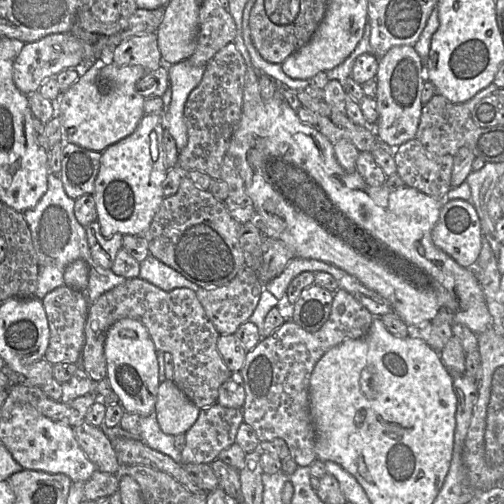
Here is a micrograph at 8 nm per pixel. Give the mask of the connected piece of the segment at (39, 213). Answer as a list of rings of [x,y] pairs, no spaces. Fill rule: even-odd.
[[[49,173],[47,191],[37,205],[23,213],[29,226],[35,253],[40,265],[66,268],[72,262],[83,258],[90,267],[94,265],[87,241],[86,229],[74,215],[75,200],[70,198],[57,175]]]

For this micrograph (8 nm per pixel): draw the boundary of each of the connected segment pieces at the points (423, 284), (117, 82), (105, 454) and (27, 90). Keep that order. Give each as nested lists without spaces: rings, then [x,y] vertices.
[[[279,90],[272,99],[263,100],[256,118],[242,114],[228,154],[234,158],[256,214],[265,225],[264,234],[282,240],[293,251],[294,258],[327,262],[356,277],[385,298],[409,327],[440,320],[463,324],[480,334],[493,326],[485,294],[475,273],[459,265],[432,241],[431,233],[438,221],[442,200],[413,187],[403,186],[396,190],[390,190],[384,184],[371,187],[357,171],[348,173],[343,169],[333,148],[334,144],[315,127],[300,121],[296,110]]]
[[[100,60],[89,65],[89,70],[81,75],[64,94],[52,100],[55,115],[59,115],[67,131],[68,142],[88,150],[104,152],[107,148],[130,136],[137,129],[145,115],[145,96],[139,85],[148,70],[140,65],[119,66],[115,63],[105,64]]]
[[[87,421],[74,427],[77,441],[88,459],[100,472],[121,474],[121,465],[112,440],[103,432],[100,426],[94,426]]]
[[[73,32],[54,34],[38,41],[25,43],[13,67],[13,81],[17,89],[27,95],[37,91],[49,78],[84,62],[84,43]]]

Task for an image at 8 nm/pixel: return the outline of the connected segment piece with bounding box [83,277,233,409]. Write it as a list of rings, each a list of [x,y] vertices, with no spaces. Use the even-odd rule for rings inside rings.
[[[129,278],[125,283],[111,289],[89,306],[85,326],[85,345],[83,348],[83,367],[97,383],[107,377],[107,363],[104,343],[109,328],[118,320],[131,318],[141,322],[148,330],[156,350],[169,352],[173,359],[173,382],[200,409],[217,403],[220,386],[230,379],[233,372],[224,363],[218,350],[220,333],[208,318],[197,293],[189,288],[176,288],[165,291],[142,278]]]

